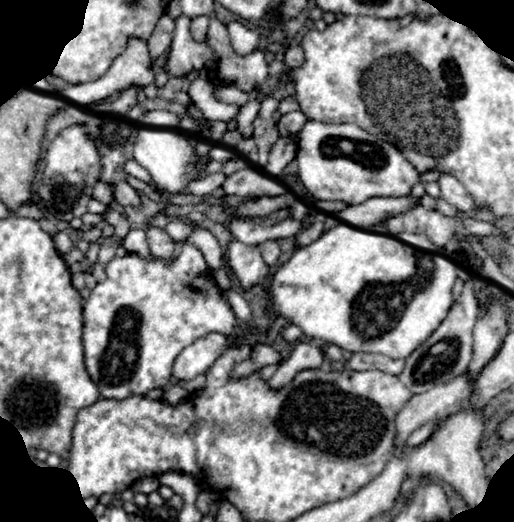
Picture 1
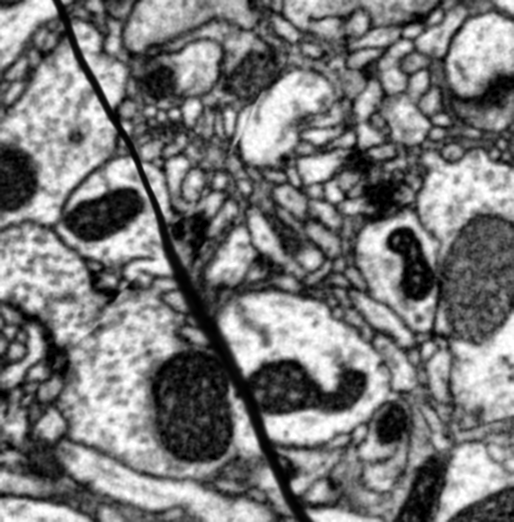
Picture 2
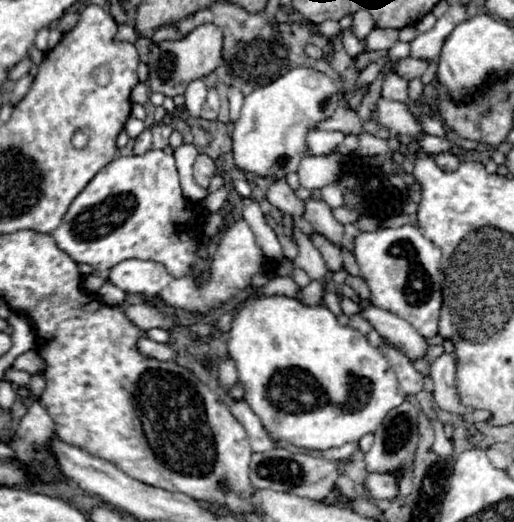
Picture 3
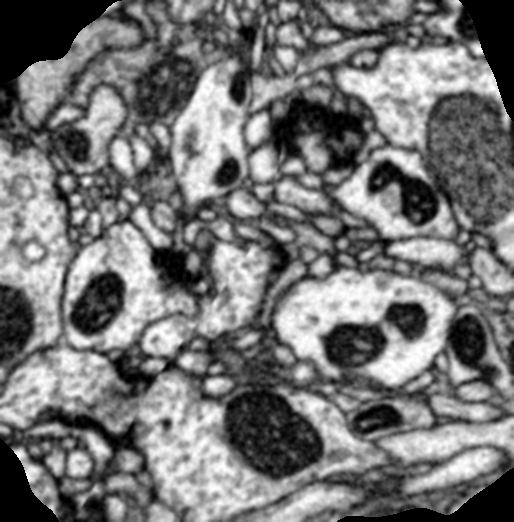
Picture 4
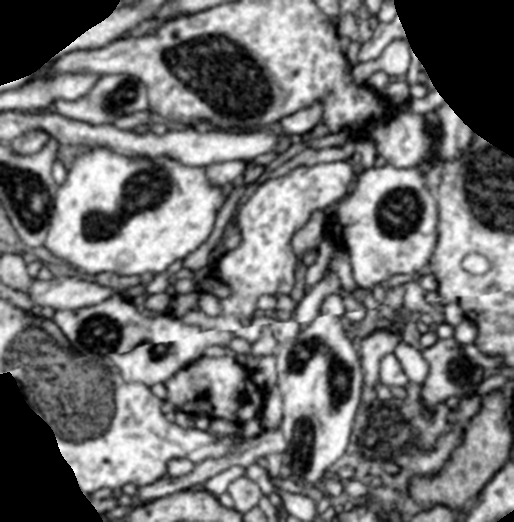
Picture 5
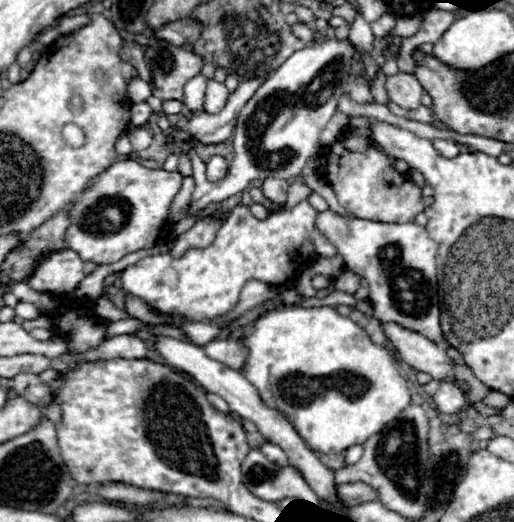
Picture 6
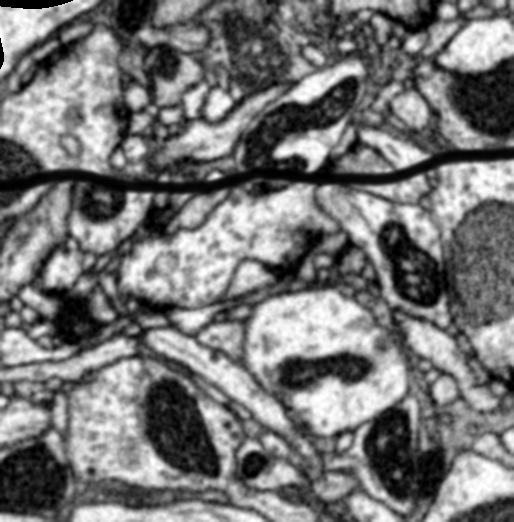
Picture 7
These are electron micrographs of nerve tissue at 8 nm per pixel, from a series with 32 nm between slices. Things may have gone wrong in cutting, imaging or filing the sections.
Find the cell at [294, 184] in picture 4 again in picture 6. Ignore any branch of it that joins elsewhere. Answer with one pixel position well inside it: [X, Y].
[205, 284]

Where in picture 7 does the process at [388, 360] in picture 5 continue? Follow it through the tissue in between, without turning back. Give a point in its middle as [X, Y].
[218, 107]

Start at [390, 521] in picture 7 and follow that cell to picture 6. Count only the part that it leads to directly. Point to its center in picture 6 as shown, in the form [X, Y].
[371, 516]

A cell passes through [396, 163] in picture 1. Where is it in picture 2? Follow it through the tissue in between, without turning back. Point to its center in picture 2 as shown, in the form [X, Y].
[397, 258]

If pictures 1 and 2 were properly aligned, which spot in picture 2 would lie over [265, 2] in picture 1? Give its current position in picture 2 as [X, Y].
[476, 97]

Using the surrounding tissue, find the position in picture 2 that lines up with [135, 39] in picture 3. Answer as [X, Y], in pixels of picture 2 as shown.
[123, 53]

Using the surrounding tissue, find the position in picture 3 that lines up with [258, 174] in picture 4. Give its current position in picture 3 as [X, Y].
[307, 177]

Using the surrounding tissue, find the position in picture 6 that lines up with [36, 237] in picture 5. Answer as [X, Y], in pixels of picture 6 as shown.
[411, 411]

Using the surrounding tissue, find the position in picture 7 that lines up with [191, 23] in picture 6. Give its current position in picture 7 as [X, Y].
[197, 30]

